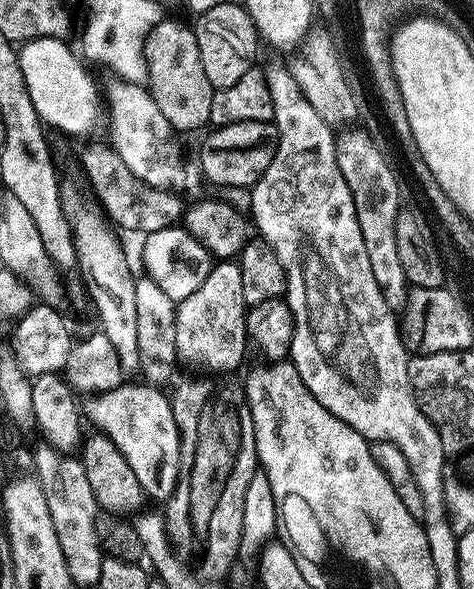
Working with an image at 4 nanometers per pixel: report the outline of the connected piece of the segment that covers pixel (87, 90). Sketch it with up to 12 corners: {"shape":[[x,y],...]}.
{"shape":[[32,38],[19,66],[40,120],[71,135],[99,93],[62,38]]}

